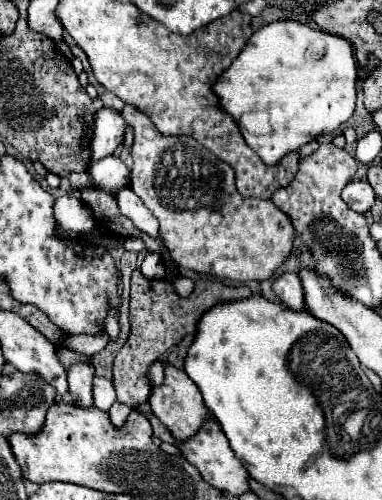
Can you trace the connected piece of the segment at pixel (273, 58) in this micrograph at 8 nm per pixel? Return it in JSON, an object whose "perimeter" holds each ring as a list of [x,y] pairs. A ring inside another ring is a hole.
{"perimeter":[[[284,19],[258,29],[244,51],[214,81],[212,91],[220,101],[220,109],[232,115],[244,141],[258,153],[258,157],[266,165],[278,165],[284,155],[298,151],[320,135],[338,131],[352,117],[356,107],[356,79],[356,57],[346,39]]]}

